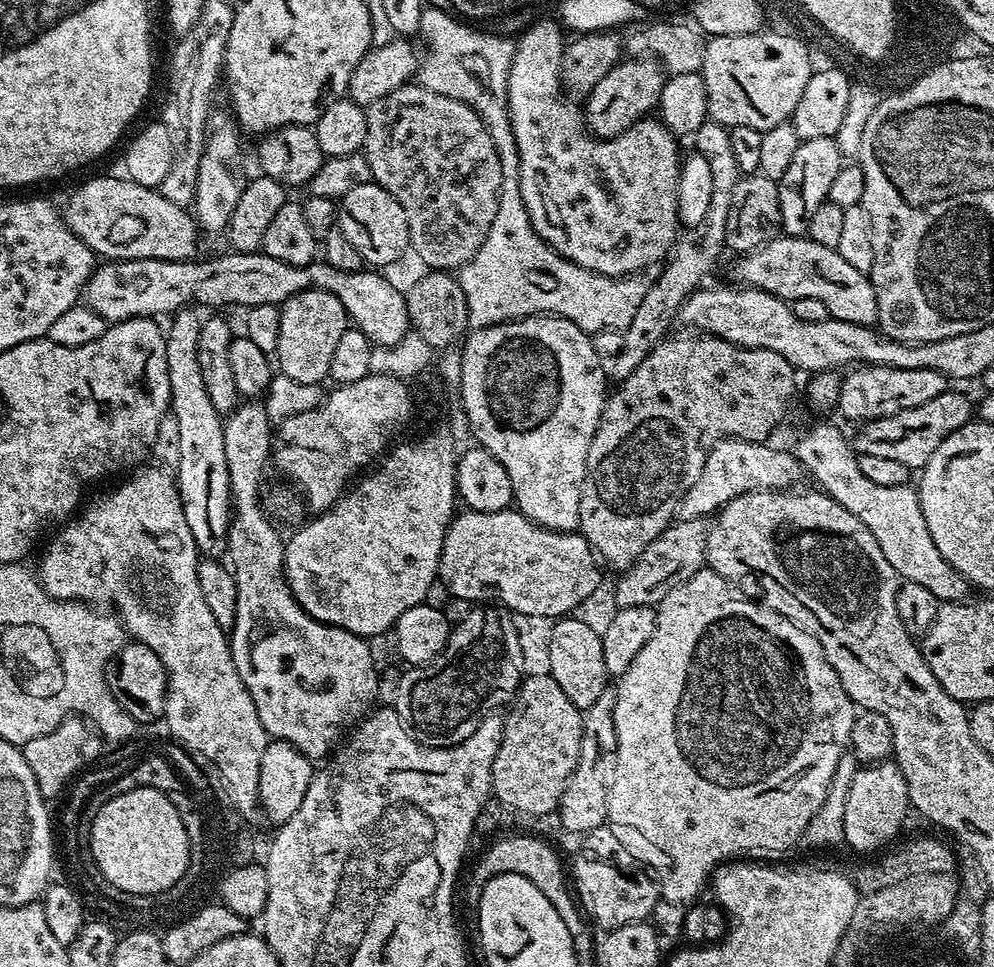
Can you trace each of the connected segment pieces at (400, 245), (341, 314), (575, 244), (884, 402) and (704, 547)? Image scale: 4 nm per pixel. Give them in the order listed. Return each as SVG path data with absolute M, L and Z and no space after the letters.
M375 182L350 190L350 194L339 201L338 228L368 266L392 264L410 248L410 226L406 222L406 210L402 210L399 202L381 184Z
M309 288L307 292L290 297L280 308L280 329L274 353L282 376L294 378L297 382L323 385L329 379L328 371L336 343L349 326L348 311L334 294Z
M537 19L521 32L515 41L516 53L512 56L512 65L508 71L508 113L514 130L514 142L518 146L518 158L520 159L520 193L522 202L526 206L526 214L534 226L534 230L556 252L558 256L565 256L570 262L582 266L591 272L597 272L603 276L630 276L643 273L644 268L651 264L659 265L673 251L673 245L678 239L678 233L682 225L677 212L677 192L680 188L680 170L682 153L676 145L677 137L672 133L664 121L659 118L645 118L634 122L626 131L617 136L597 138L588 130L586 112L572 100L567 100L565 89L562 87L562 66L566 47L565 29L555 19Z
M866 364L843 373L838 412L848 420L867 422L886 418L890 414L898 414L898 410L910 410L914 406L922 406L922 402L930 402L930 398L938 398L938 394L945 391L946 377L934 370L925 368L902 370L890 366Z
M703 519L676 520L654 542L642 550L642 554L629 568L619 573L620 581L616 584L616 608L626 606L659 605L682 582L686 582L705 567L708 551L709 525Z

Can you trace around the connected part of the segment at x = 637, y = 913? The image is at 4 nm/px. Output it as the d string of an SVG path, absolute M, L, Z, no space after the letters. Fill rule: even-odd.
M605 826L587 833L581 839L584 841L572 860L572 868L570 864L570 876L574 881L578 903L585 917L597 929L600 927L603 930L647 921L657 900L661 899L657 881L652 881L644 873L643 866L632 857L631 850L611 830L611 827Z

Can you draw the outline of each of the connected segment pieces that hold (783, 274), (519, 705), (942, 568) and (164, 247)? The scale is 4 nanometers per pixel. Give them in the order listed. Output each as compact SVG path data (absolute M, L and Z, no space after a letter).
M775 236L769 244L745 252L732 268L732 276L737 285L761 288L774 294L779 300L789 302L798 298L818 298L828 308L833 320L850 322L863 328L873 327L881 319L878 298L871 279L862 271L854 270L842 254L822 242L814 242L807 236Z
M544 670L533 676L525 675L521 679L520 687L516 689L508 710L504 716L502 742L498 746L498 754L492 767L492 792L495 799L507 802L518 810L526 810L526 814L547 817L547 812L555 813L559 809L562 790L578 762L584 717L581 709L576 708L570 698L566 698L562 686L558 686L558 682L554 682L554 678Z
M816 424L806 429L794 447L794 455L830 499L850 510L850 514L874 534L878 546L882 546L882 554L886 554L886 562L894 566L897 577L926 586L926 590L930 590L940 602L960 602L967 597L964 595L970 591L968 581L950 566L950 562L946 562L946 558L942 558L942 554L938 554L938 546L934 546L934 538L930 538L930 530L926 530L920 494L915 487L908 484L878 486L878 482L870 482L870 478L858 470L857 453L852 453L843 434L832 424Z
M96 176L93 180L88 180L72 197L68 200L68 205L63 205L64 220L70 226L70 230L74 230L74 234L78 234L78 238L82 238L82 242L86 242L86 246L90 246L90 250L96 253L97 257L103 258L108 262L117 260L191 260L197 254L196 243L200 240L201 229L198 227L196 217L187 207L176 205L169 198L163 196L162 192L155 188L147 188L140 186L137 182L127 178L119 180L116 176Z

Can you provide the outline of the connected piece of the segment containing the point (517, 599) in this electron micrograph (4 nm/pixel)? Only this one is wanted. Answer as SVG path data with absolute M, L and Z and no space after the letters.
M464 510L453 515L451 524L448 525L444 535L444 545L440 555L440 570L438 573L441 581L448 583L447 591L458 598L468 599L471 602L499 602L503 607L511 610L517 617L520 616L552 616L551 618L564 618L579 606L583 600L588 600L596 592L600 584L600 568L598 557L592 551L592 545L586 542L586 538L579 531L574 532L552 532L548 528L542 528L526 519L518 510L505 510L502 512L474 512Z

